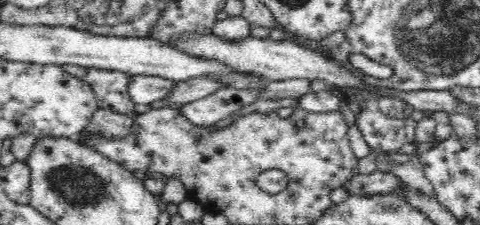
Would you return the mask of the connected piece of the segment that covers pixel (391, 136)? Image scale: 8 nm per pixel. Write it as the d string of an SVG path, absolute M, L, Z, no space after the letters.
M365 106L356 117L356 126L371 149L387 153L398 153L406 143L415 138L417 122L408 119L394 119L383 114L374 106Z

